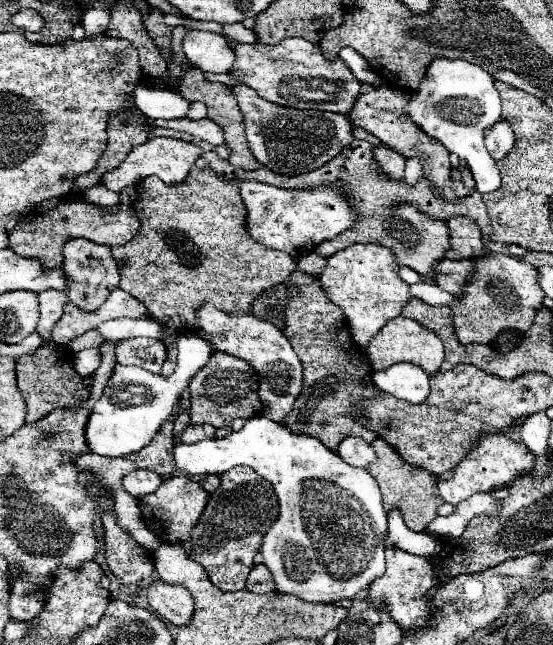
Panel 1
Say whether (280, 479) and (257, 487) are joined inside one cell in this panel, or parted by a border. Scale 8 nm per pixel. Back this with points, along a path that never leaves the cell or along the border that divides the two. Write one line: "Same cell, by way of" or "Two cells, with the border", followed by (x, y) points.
Two cells, with the border (220, 475), (235, 466), (248, 466), (253, 468), (267, 482), (270, 482), (274, 488), (278, 498), (278, 518), (263, 536), (260, 553)

